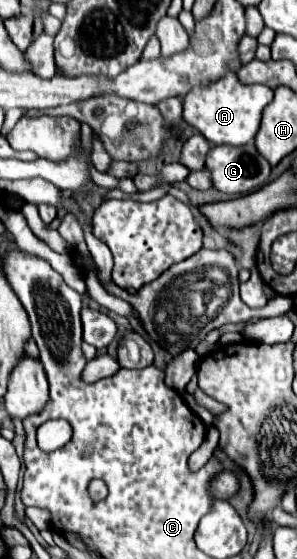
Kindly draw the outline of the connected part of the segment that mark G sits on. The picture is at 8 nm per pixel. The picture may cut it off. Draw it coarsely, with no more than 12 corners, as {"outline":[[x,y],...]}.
{"outline":[[253,143],[217,145],[205,167],[213,187],[247,195],[271,165]]}

